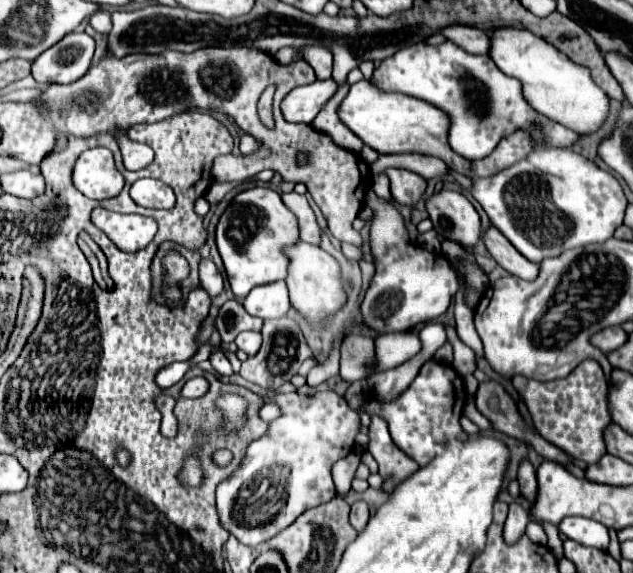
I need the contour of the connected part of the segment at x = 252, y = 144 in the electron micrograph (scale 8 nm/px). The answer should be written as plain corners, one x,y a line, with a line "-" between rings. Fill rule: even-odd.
243,135
241,143
239,143
239,149
241,149
243,155
251,155
251,153
255,153
255,151
261,149
261,141
255,139
253,135

